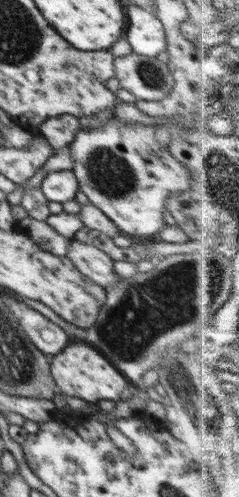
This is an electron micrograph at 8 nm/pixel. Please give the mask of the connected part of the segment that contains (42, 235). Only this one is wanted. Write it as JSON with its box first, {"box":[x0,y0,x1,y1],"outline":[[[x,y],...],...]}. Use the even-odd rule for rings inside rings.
{"box":[17,216,70,257],"outline":[[[28,216],[17,222],[17,225],[17,229],[27,233],[41,250],[58,257],[66,256],[70,239],[55,232],[55,229],[46,221],[35,220]]]}

